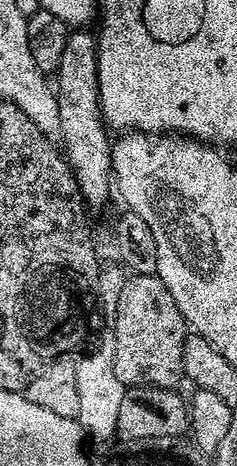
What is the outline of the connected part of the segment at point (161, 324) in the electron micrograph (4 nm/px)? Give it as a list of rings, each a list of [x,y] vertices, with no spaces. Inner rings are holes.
[[[137,273],[129,278],[114,302],[117,311],[117,322],[114,324],[114,374],[126,387],[149,385],[159,389],[176,389],[179,381],[185,380],[182,351],[184,340],[190,336],[190,330],[184,324],[182,311],[178,311],[174,295],[166,291],[166,283],[162,283],[160,277],[150,273]]]

